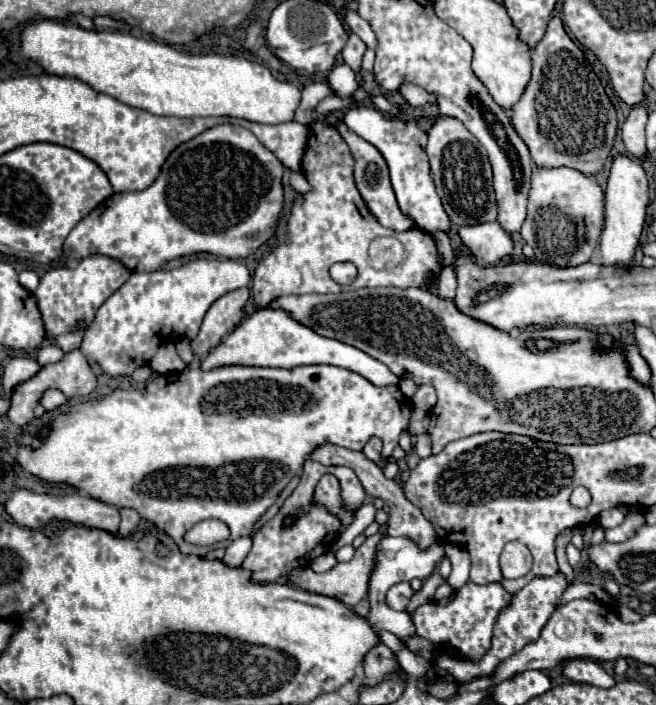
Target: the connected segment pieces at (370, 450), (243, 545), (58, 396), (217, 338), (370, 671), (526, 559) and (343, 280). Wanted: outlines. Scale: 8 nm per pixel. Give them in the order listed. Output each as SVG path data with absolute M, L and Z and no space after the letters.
M371 438L367 444L365 444L365 448L363 448L363 454L371 460L371 462L375 462L379 468L385 468L385 464L389 462L389 460L385 460L383 456L381 456L381 440L379 438Z
M237 538L229 544L229 548L225 550L225 558L223 562L231 568L239 568L243 564L243 558L247 556L247 552L251 550L251 538Z
M47 390L41 398L41 404L47 412L53 412L53 410L61 408L63 404L67 404L67 396L61 390Z
M239 288L223 294L211 304L211 308L203 318L199 336L191 342L195 354L201 354L201 356L209 354L209 350L215 348L221 342L221 338L241 322L243 318L241 310L247 302L247 296L249 296L247 288Z
M385 644L373 646L365 658L363 658L363 682L365 684L377 684L391 676L399 666L393 658L393 652Z
M509 542L501 554L501 570L507 578L521 578L531 570L531 552L521 542Z
M339 262L329 268L329 274L331 278L335 278L337 284L351 284L357 276L357 268L351 262Z

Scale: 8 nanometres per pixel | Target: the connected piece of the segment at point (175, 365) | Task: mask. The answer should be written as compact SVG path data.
M167 342L167 344L161 344L157 354L153 356L151 360L151 368L159 374L169 374L169 372L179 372L179 370L185 370L185 362L177 356L175 352L175 344L173 342Z

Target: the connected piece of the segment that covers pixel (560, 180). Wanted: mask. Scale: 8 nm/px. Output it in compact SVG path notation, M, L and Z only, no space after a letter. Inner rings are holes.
M537 168L529 192L531 234L541 232L541 254L535 258L549 266L581 266L593 258L605 226L605 194L595 176L573 168Z

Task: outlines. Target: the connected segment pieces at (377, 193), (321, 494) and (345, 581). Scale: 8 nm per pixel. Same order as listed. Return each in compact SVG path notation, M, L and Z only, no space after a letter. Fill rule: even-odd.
M341 120L337 122L335 126L339 130L339 134L343 136L343 140L347 142L347 146L351 148L353 152L353 158L355 158L355 182L357 182L357 188L367 204L367 208L371 210L371 214L379 220L381 226L389 228L389 230L395 230L395 232L405 232L409 228L413 228L415 224L399 210L397 206L397 200L395 200L395 192L391 188L391 182L389 182L389 170L387 170L387 164L385 164L385 158L383 154L373 146L369 144L367 140L359 138L355 132L351 132Z
M325 474L319 480L315 494L313 494L313 504L325 506L331 514L335 514L335 518L339 518L339 522L341 522L341 530L345 530L355 518L355 512L345 508L343 498L341 498L341 486L333 474Z
M375 534L375 536L367 538L365 544L355 552L355 556L353 556L351 562L339 562L335 568L331 568L325 574L317 574L311 568L299 568L299 570L293 570L289 574L289 580L293 584L301 586L303 590L309 590L309 592L315 592L315 594L321 594L321 596L331 596L331 598L337 598L337 600L345 602L347 606L355 606L357 602L361 602L363 598L367 598L369 578L371 578L373 568L375 568L375 546L379 544L379 540L383 536L385 534Z

